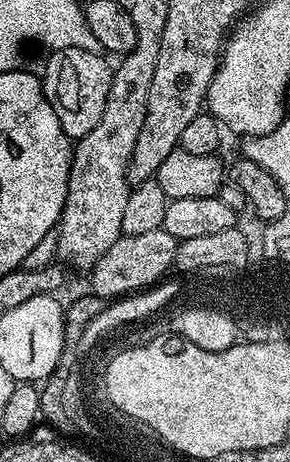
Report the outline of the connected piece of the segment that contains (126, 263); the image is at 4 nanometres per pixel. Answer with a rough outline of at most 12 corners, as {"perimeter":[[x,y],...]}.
{"perimeter":[[120,235],[91,268],[90,290],[115,301],[158,284],[177,240]]}

